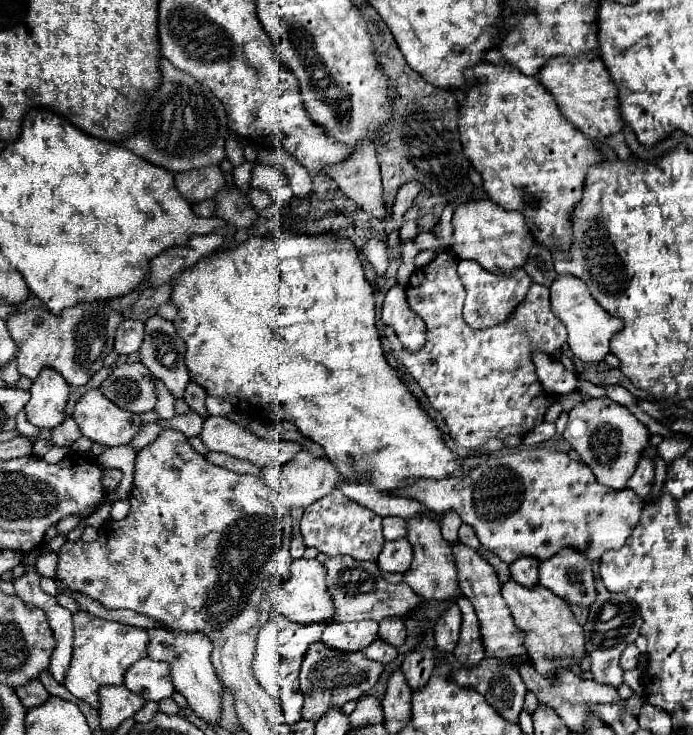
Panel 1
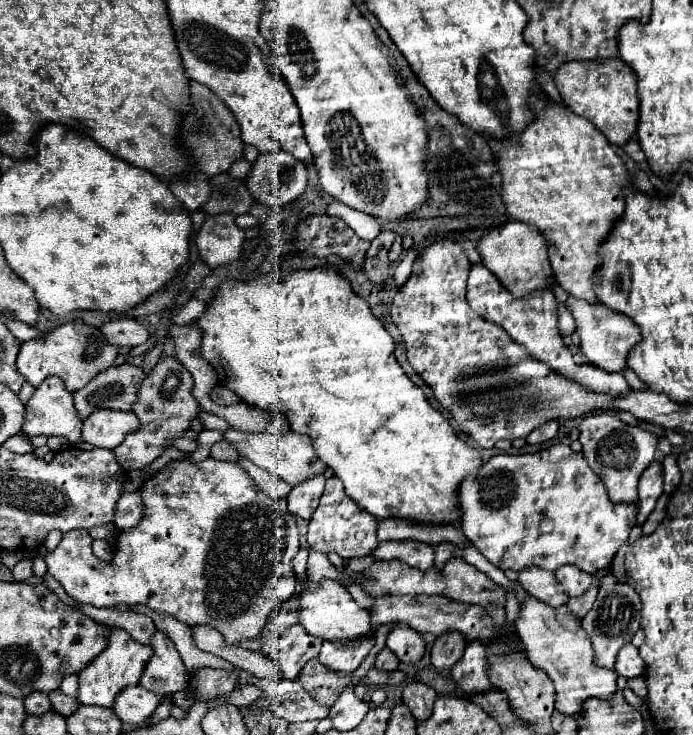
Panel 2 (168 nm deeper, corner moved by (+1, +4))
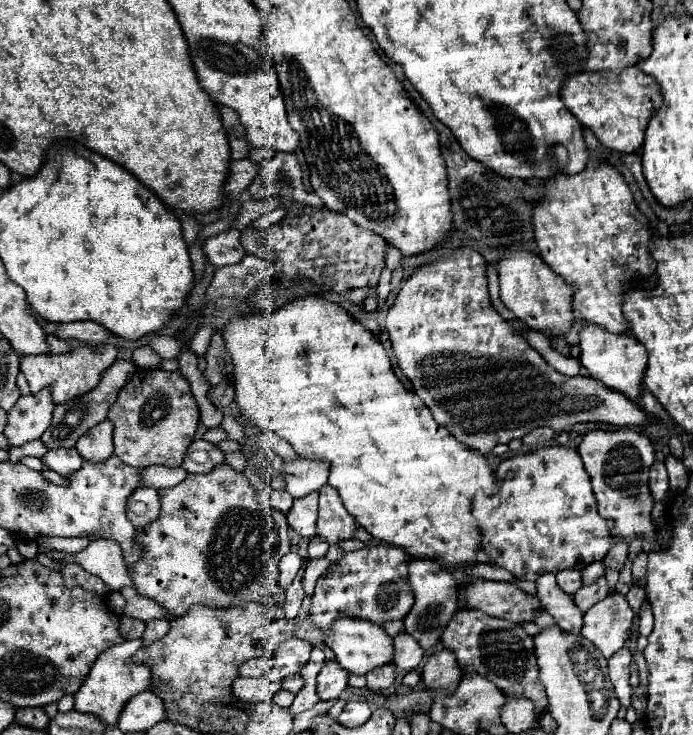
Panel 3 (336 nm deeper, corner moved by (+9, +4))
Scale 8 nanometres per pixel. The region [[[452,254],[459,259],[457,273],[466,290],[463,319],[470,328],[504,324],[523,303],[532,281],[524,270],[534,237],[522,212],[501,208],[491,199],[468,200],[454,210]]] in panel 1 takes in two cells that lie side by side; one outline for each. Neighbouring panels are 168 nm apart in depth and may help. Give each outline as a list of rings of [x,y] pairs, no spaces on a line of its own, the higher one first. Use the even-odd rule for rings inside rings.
[[[491,199],[460,203],[454,210],[452,233],[454,244],[450,252],[457,259],[478,262],[493,274],[506,274],[524,268],[535,243],[522,212],[505,210]]]
[[[459,259],[457,273],[466,290],[462,311],[463,319],[473,329],[484,329],[504,324],[514,314],[517,306],[523,303],[532,284],[531,278],[524,268],[506,274],[493,274],[474,260]]]

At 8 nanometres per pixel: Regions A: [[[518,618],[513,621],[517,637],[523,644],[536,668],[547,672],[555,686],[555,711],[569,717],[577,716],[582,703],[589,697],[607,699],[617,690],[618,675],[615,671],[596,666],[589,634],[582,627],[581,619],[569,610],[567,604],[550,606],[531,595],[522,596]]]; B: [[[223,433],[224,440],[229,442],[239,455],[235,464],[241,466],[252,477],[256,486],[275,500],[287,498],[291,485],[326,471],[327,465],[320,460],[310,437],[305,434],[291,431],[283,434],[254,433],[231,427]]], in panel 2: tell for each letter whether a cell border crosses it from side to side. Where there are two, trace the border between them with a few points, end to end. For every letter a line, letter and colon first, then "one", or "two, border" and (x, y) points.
A: one
B: two, border (239, 457), (242, 456), (250, 459), (269, 473), (291, 484)

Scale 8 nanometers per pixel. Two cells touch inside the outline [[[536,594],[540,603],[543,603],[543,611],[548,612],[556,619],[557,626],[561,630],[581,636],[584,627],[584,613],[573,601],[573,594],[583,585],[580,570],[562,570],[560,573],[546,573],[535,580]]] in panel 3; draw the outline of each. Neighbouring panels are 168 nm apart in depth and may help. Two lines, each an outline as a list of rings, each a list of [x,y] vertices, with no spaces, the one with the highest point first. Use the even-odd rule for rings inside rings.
[[[562,570],[560,573],[556,573],[555,578],[560,589],[570,597],[573,597],[573,594],[576,594],[583,585],[580,570]]]
[[[555,574],[540,575],[535,583],[538,587],[536,594],[539,595],[540,603],[543,603],[543,611],[556,619],[561,630],[581,636],[584,613],[576,606],[573,597],[560,589]]]

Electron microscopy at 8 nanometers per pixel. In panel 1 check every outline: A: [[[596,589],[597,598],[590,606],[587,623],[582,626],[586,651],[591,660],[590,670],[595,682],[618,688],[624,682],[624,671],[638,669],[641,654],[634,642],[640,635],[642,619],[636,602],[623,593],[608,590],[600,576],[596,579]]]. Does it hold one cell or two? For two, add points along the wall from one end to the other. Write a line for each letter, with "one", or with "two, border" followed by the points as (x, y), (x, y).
A: two, border (633, 644), (631, 643), (620, 655), (619, 664), (623, 671)

